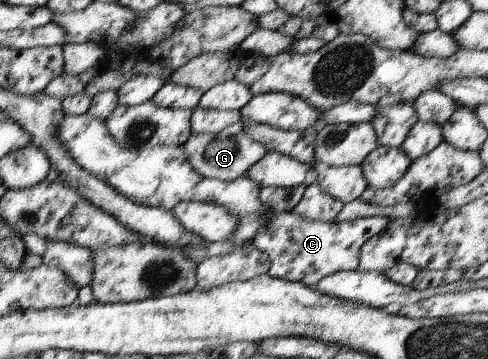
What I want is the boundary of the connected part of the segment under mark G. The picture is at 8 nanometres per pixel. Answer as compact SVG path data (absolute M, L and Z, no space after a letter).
M242 119L224 127L218 134L214 134L212 139L204 145L204 153L200 153L200 135L190 134L190 137L181 146L184 155L186 155L186 161L198 175L224 181L244 177L246 171L254 163L258 163L267 152L262 143L250 139L250 136L244 130Z

